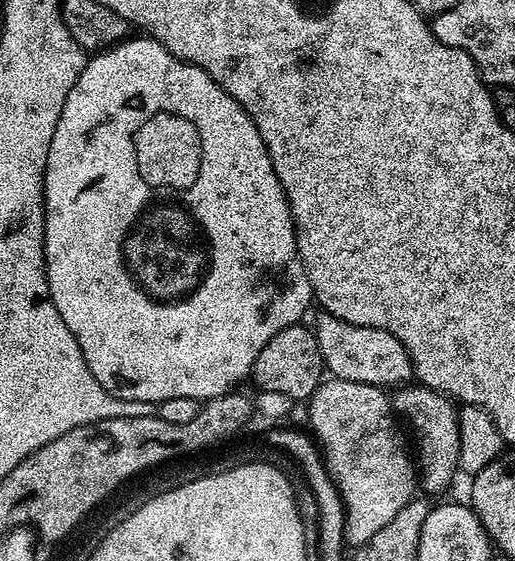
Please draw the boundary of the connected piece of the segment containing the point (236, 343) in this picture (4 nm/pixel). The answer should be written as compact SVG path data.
M128 37L122 43L116 43L115 46L106 48L98 53L92 54L83 64L83 72L77 77L73 89L69 89L69 97L65 97L65 109L61 109L61 117L57 121L57 129L53 129L53 141L49 145L49 161L45 169L45 261L47 262L47 280L49 281L49 293L53 305L57 305L57 313L61 313L61 321L69 325L69 333L77 337L77 345L81 345L81 353L97 381L109 393L113 393L119 399L128 399L129 401L141 401L142 403L154 403L156 405L164 403L169 397L193 397L200 401L216 399L218 395L225 395L236 390L235 387L243 378L251 375L251 367L257 361L257 353L265 349L265 345L281 329L294 327L300 322L299 319L307 311L307 306L312 306L313 292L311 282L307 276L307 271L303 268L303 262L299 259L299 250L297 249L297 237L295 236L295 222L291 216L291 206L287 204L287 194L283 191L281 181L273 169L273 161L265 147L265 141L261 139L261 133L257 131L257 125L243 106L205 69L201 69L192 63L186 63L184 59L178 59L169 49L165 49L156 39L150 37L139 37L143 39L134 39Z

